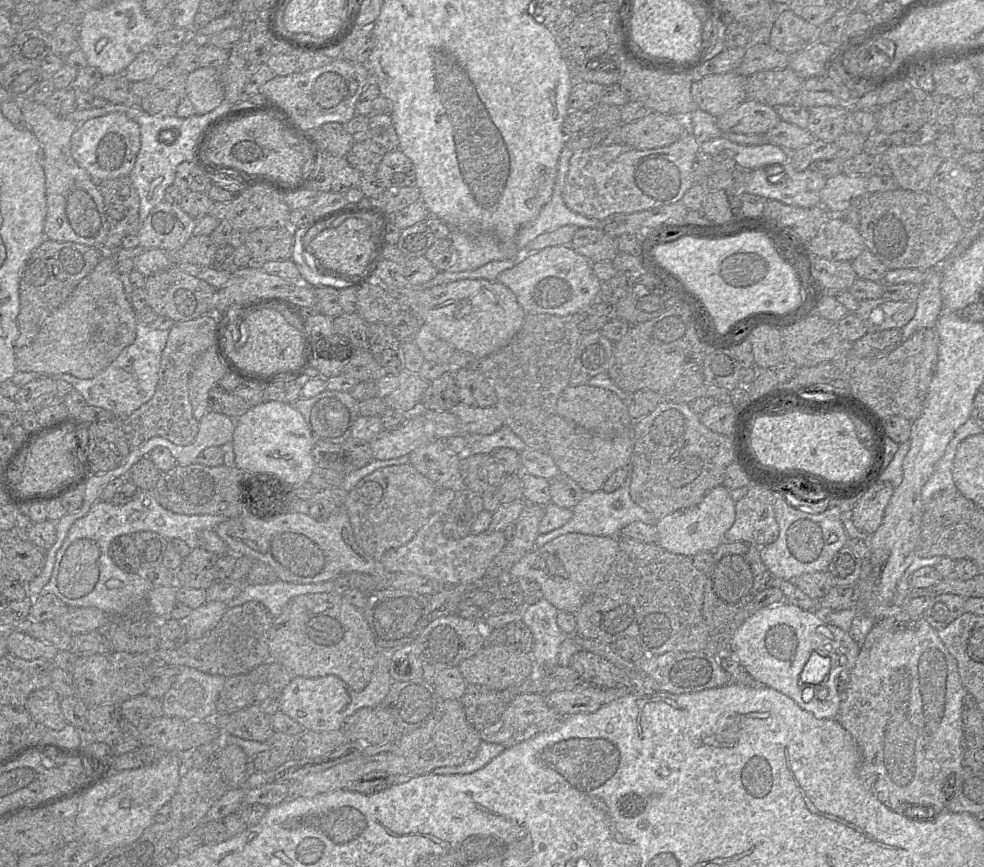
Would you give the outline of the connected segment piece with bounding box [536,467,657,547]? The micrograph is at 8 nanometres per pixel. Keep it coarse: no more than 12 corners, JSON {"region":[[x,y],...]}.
{"region":[[632,467],[617,490],[584,492],[572,518],[539,534],[620,537],[631,522],[657,519],[632,500]]}

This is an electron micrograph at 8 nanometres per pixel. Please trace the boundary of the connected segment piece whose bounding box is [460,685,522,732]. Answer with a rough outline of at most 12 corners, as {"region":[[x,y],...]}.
{"region":[[468,685],[460,701],[479,732],[494,724],[518,687]]}

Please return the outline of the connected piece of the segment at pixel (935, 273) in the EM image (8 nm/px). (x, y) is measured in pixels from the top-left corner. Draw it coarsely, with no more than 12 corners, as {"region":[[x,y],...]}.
{"region":[[941,268],[924,270],[902,340],[934,327],[942,307]]}

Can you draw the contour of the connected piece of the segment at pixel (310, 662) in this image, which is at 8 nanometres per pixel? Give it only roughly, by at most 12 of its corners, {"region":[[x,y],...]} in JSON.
{"region":[[337,592],[292,598],[268,646],[294,677],[366,687],[379,655]]}

